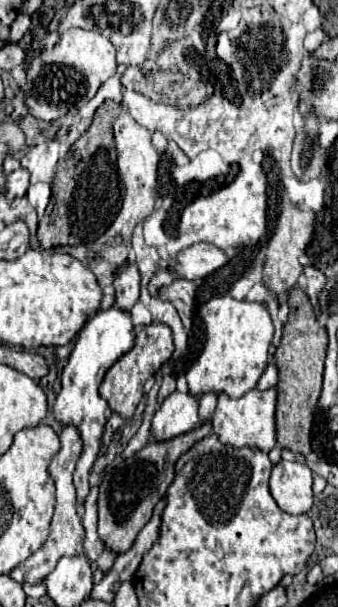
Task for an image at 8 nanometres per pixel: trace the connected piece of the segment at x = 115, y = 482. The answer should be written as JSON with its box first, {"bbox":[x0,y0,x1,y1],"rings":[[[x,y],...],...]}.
{"bbox":[99,424,211,554],"rings":[[[203,424],[173,440],[151,442],[145,448],[141,448],[137,454],[133,454],[131,458],[123,460],[117,468],[113,468],[111,476],[107,474],[103,478],[103,482],[99,486],[99,538],[111,552],[123,554],[133,546],[139,530],[149,522],[155,504],[161,500],[161,496],[173,482],[175,462],[195,442],[205,438],[209,434],[209,430],[211,430],[211,426]]]}

